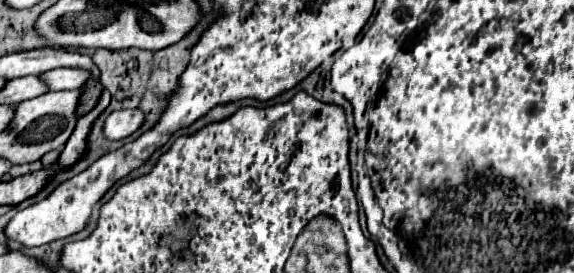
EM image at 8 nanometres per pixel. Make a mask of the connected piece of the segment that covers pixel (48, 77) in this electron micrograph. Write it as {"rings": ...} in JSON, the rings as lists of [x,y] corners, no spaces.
{"rings":[[[52,69],[40,75],[40,81],[46,83],[48,91],[78,89],[84,85],[86,79],[90,79],[88,71],[80,71],[80,69]]]}

